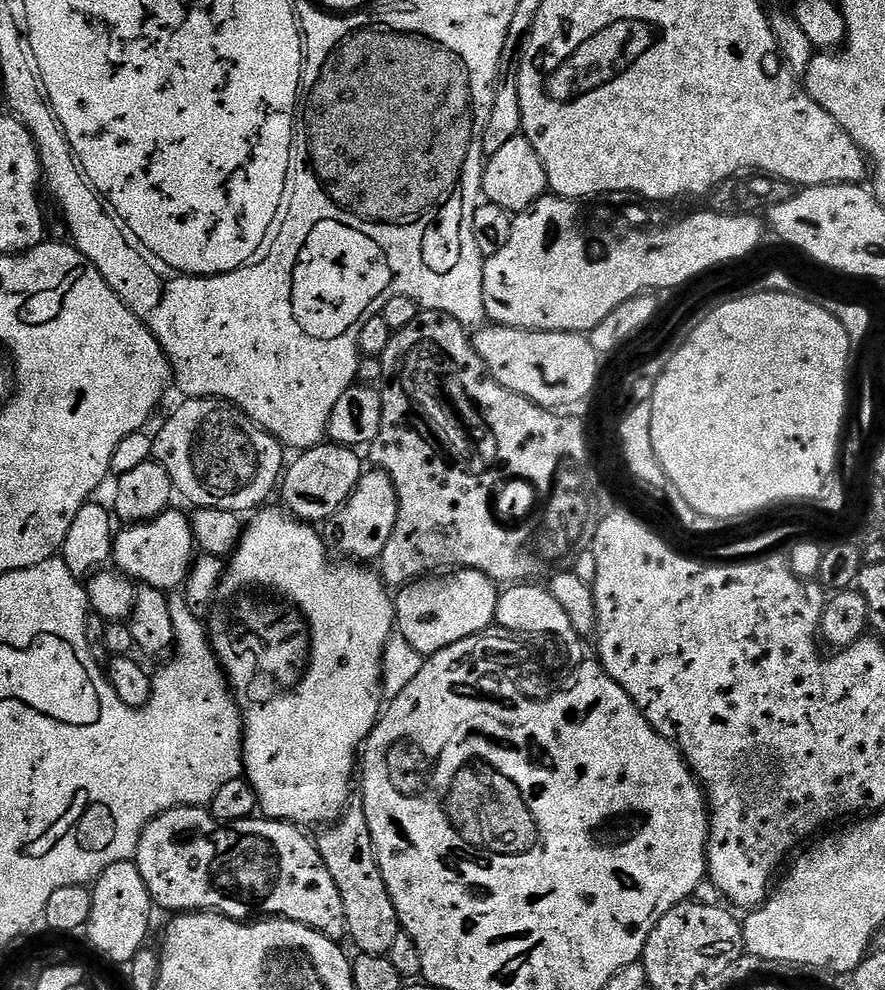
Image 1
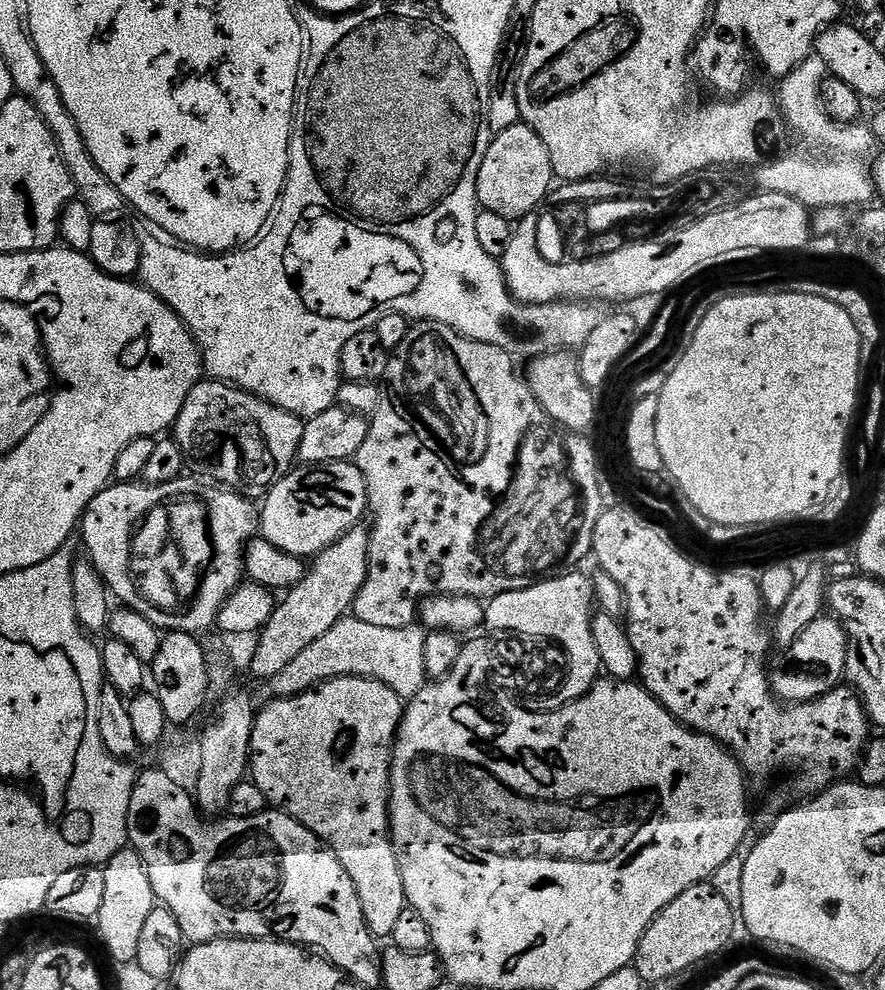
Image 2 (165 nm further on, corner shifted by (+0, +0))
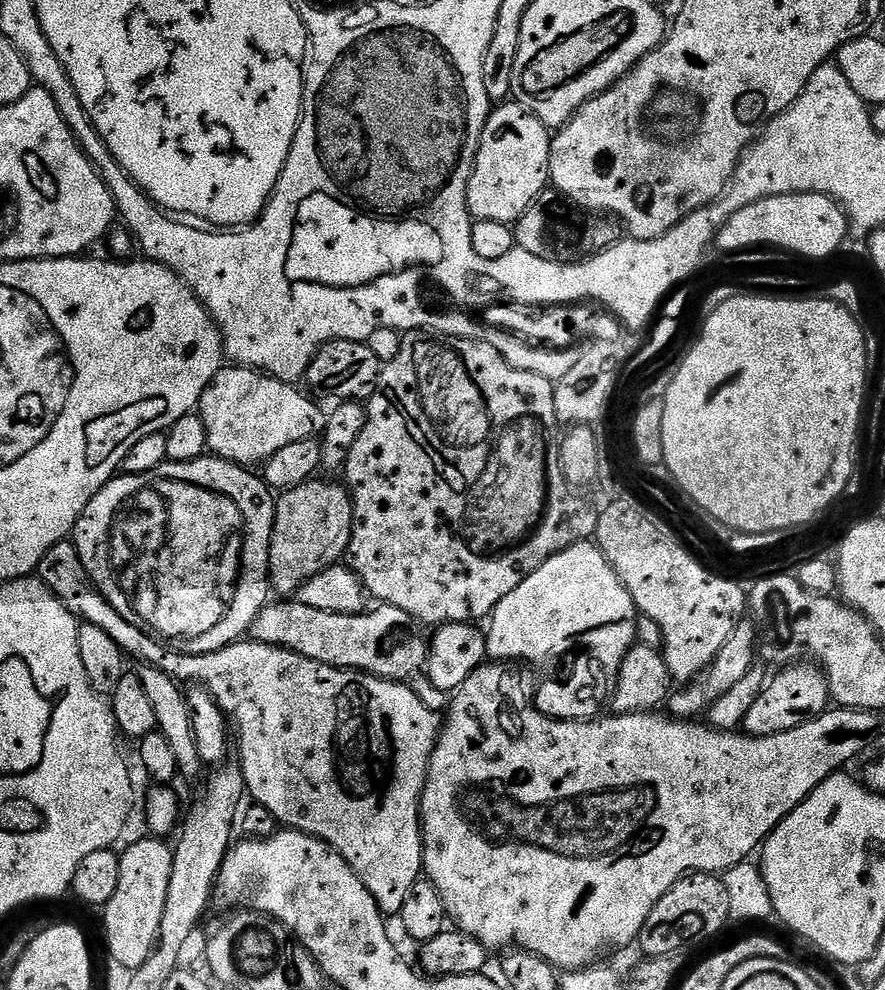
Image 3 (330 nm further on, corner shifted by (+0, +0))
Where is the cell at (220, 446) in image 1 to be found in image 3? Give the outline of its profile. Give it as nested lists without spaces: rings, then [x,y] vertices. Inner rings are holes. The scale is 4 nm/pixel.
[[[221,367],[214,382],[206,386],[198,405],[202,426],[206,426],[208,452],[232,464],[260,466],[293,442],[310,440],[323,433],[325,409],[320,409],[311,395],[298,389],[296,384],[283,384],[255,368]]]

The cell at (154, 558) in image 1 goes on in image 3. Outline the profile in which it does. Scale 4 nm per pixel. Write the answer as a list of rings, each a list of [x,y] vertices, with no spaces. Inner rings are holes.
[[[205,454],[190,462],[178,462],[177,464],[165,462],[161,468],[155,468],[146,474],[138,474],[137,476],[117,474],[113,476],[109,484],[102,486],[102,490],[98,490],[98,494],[94,494],[94,498],[86,506],[86,510],[82,510],[82,514],[78,518],[74,529],[74,543],[78,550],[78,558],[82,558],[82,566],[88,571],[88,577],[92,579],[93,585],[108,599],[110,606],[114,606],[114,610],[118,610],[118,614],[122,614],[122,618],[126,618],[126,622],[138,626],[156,640],[161,640],[168,648],[175,648],[178,652],[194,654],[195,656],[217,652],[225,648],[227,644],[237,643],[241,638],[249,635],[254,618],[258,618],[258,614],[270,600],[268,563],[270,562],[270,542],[272,541],[272,531],[274,530],[277,501],[273,489],[269,488],[257,473],[255,476],[252,472],[255,471],[239,464],[232,464],[228,460],[221,460],[219,456]],[[186,478],[190,482],[194,482],[196,488],[204,486],[204,488],[210,488],[210,490],[220,490],[224,494],[230,494],[230,502],[228,504],[234,508],[234,518],[228,518],[228,514],[224,518],[224,514],[222,514],[222,518],[186,520],[186,522],[182,522],[182,488],[188,488]],[[224,554],[226,554],[226,558],[232,558],[232,560],[234,558],[244,558],[246,564],[226,562],[222,566],[220,558]],[[236,568],[244,568],[244,574],[242,574],[242,578],[238,582],[234,580],[238,576]]]

